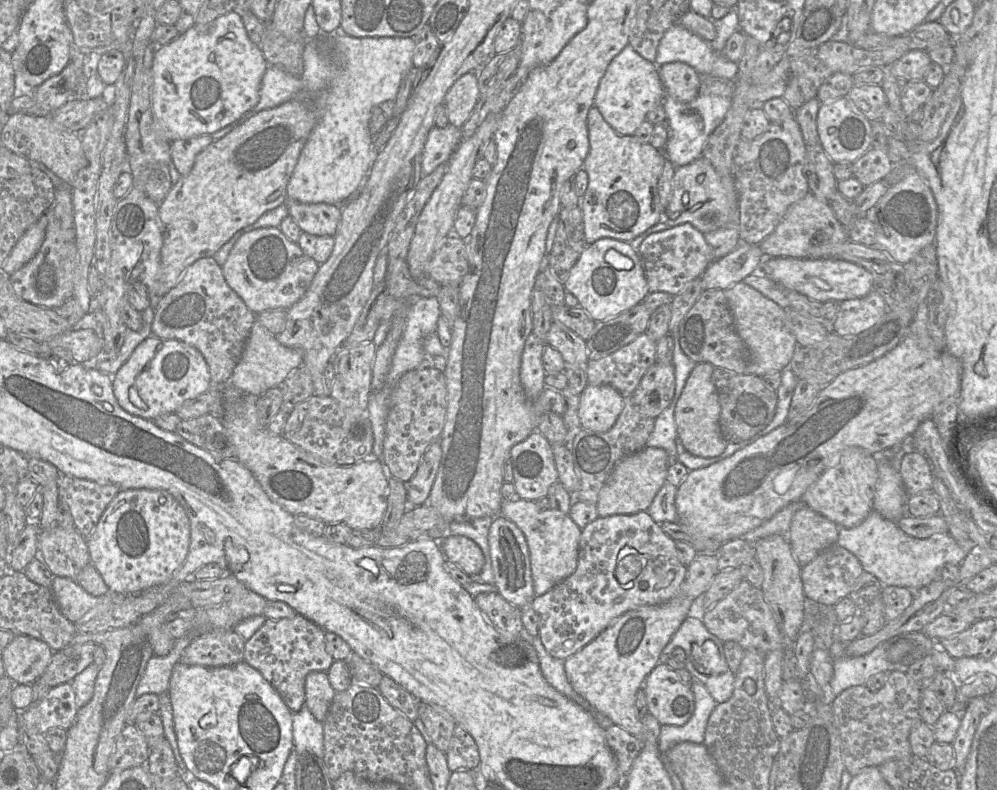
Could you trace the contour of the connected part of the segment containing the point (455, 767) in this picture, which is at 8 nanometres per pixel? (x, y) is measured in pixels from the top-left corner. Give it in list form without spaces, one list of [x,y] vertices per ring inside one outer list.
[[[456,725],[454,729],[446,757],[451,772],[479,769],[480,754],[476,742],[461,725]]]

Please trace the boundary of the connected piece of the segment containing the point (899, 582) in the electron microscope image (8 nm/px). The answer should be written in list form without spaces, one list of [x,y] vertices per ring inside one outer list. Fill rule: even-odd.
[[[872,511],[855,527],[839,527],[836,544],[854,554],[864,571],[874,575],[884,586],[905,587],[912,591],[918,591],[938,579],[946,564],[959,566],[967,555],[948,533],[918,539],[905,534],[897,521],[888,520],[877,511]]]

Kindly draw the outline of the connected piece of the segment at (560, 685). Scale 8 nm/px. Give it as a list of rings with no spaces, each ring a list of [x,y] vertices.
[[[525,633],[522,638],[535,648],[542,675],[548,684],[593,716],[593,711],[596,710],[584,698],[574,691],[568,681],[564,669],[565,660],[557,659],[549,655],[542,645],[539,636],[533,637]]]

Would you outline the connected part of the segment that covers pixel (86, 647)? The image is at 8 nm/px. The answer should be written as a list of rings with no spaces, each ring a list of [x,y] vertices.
[[[85,643],[54,652],[40,679],[51,688],[71,683],[75,676],[94,663],[96,648],[97,644]]]

